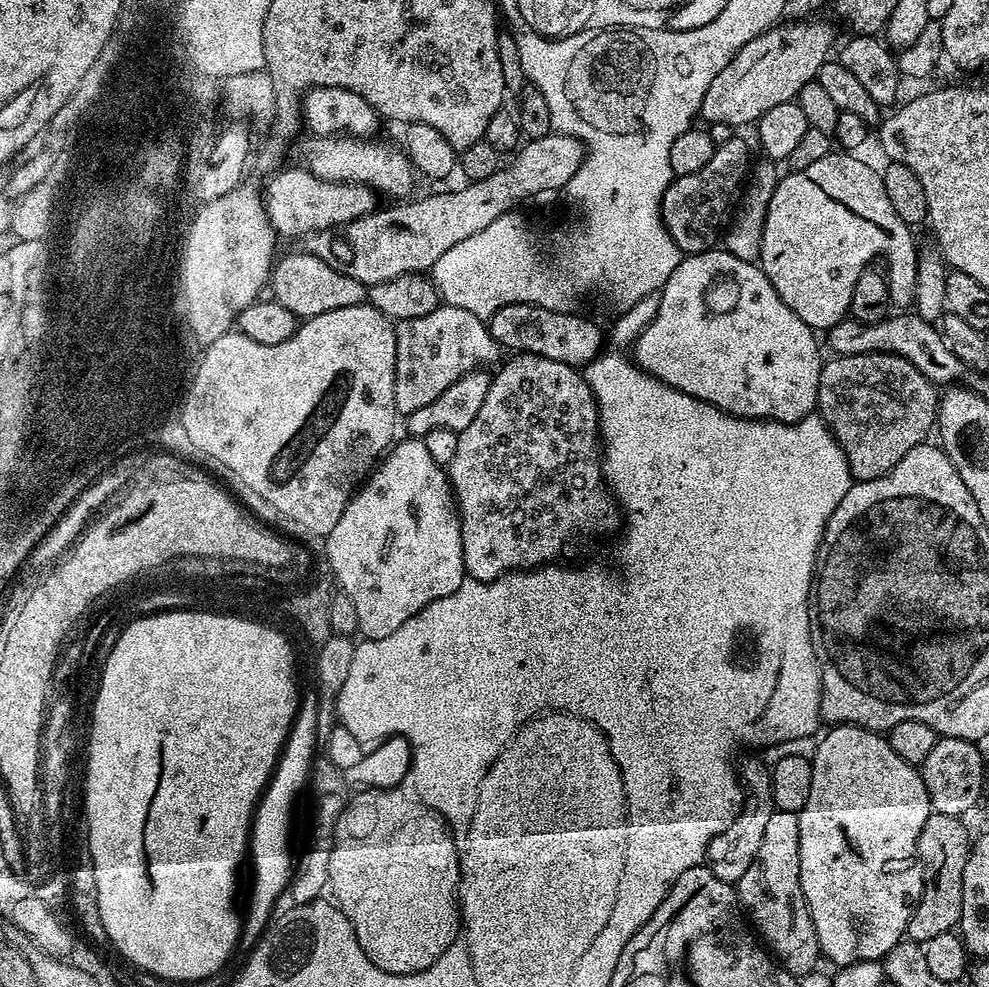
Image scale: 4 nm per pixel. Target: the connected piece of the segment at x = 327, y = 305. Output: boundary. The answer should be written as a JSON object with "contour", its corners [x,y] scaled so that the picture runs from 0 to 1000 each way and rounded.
{"contour":[[[295,255],[292,259],[284,258],[278,264],[273,290],[277,294],[277,304],[300,322],[310,322],[330,318],[334,314],[346,314],[350,310],[362,310],[369,307],[370,290],[360,284],[351,275],[339,272],[329,260],[323,257],[314,259],[311,255]]]}

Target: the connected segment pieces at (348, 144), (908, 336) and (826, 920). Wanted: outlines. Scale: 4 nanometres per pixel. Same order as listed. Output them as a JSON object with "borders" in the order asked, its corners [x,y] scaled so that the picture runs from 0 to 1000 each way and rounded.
{"borders":[[[[321,138],[312,141],[307,150],[306,169],[327,182],[347,182],[353,186],[371,186],[377,195],[396,201],[408,201],[417,190],[419,171],[403,149],[391,146],[385,140],[363,138]]],[[[905,318],[899,319],[897,322],[888,325],[886,328],[871,328],[870,325],[860,322],[854,322],[847,325],[841,332],[836,333],[837,349],[835,344],[835,353],[837,353],[842,362],[862,361],[863,359],[880,359],[881,357],[902,357],[906,361],[916,363],[916,367],[920,367],[922,371],[932,375],[932,379],[936,379],[936,383],[947,391],[963,391],[977,379],[976,369],[963,358],[963,354],[959,351],[959,345],[954,343],[951,333],[945,327],[933,324],[931,320],[925,318]]],[[[847,734],[836,739],[837,743],[828,747],[825,760],[820,766],[822,776],[822,788],[819,791],[819,806],[815,815],[807,824],[807,865],[809,866],[809,893],[811,894],[811,906],[817,915],[819,930],[823,934],[823,942],[827,946],[829,964],[834,974],[854,979],[856,977],[870,976],[873,973],[893,974],[900,961],[915,951],[918,943],[918,935],[922,929],[924,919],[923,909],[918,909],[914,903],[918,896],[914,892],[894,892],[898,879],[905,875],[914,875],[917,871],[927,870],[926,858],[928,849],[932,845],[932,837],[936,837],[936,829],[943,824],[940,809],[937,806],[936,796],[930,786],[930,778],[920,772],[912,772],[904,760],[900,760],[900,752],[891,743],[882,742],[878,738],[869,738],[867,734]]]]}

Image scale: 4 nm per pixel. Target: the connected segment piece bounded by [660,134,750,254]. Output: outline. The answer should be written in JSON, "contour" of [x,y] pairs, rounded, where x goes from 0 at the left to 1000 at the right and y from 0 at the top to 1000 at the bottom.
{"contour":[[[742,136],[738,144],[724,147],[722,160],[718,160],[718,164],[710,168],[710,172],[680,181],[673,197],[667,202],[667,220],[671,223],[672,233],[688,250],[689,256],[714,255],[723,248],[720,247],[723,243],[725,246],[726,236],[733,230],[757,178],[756,146],[748,136]]]}

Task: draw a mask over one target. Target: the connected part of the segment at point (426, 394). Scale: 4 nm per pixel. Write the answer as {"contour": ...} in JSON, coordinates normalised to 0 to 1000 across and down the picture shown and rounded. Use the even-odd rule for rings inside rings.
{"contour":[[[446,307],[427,321],[406,324],[400,328],[400,366],[398,367],[398,407],[400,416],[412,424],[419,415],[435,411],[447,395],[459,391],[472,377],[501,370],[508,354],[493,336],[493,329],[475,314]]]}

